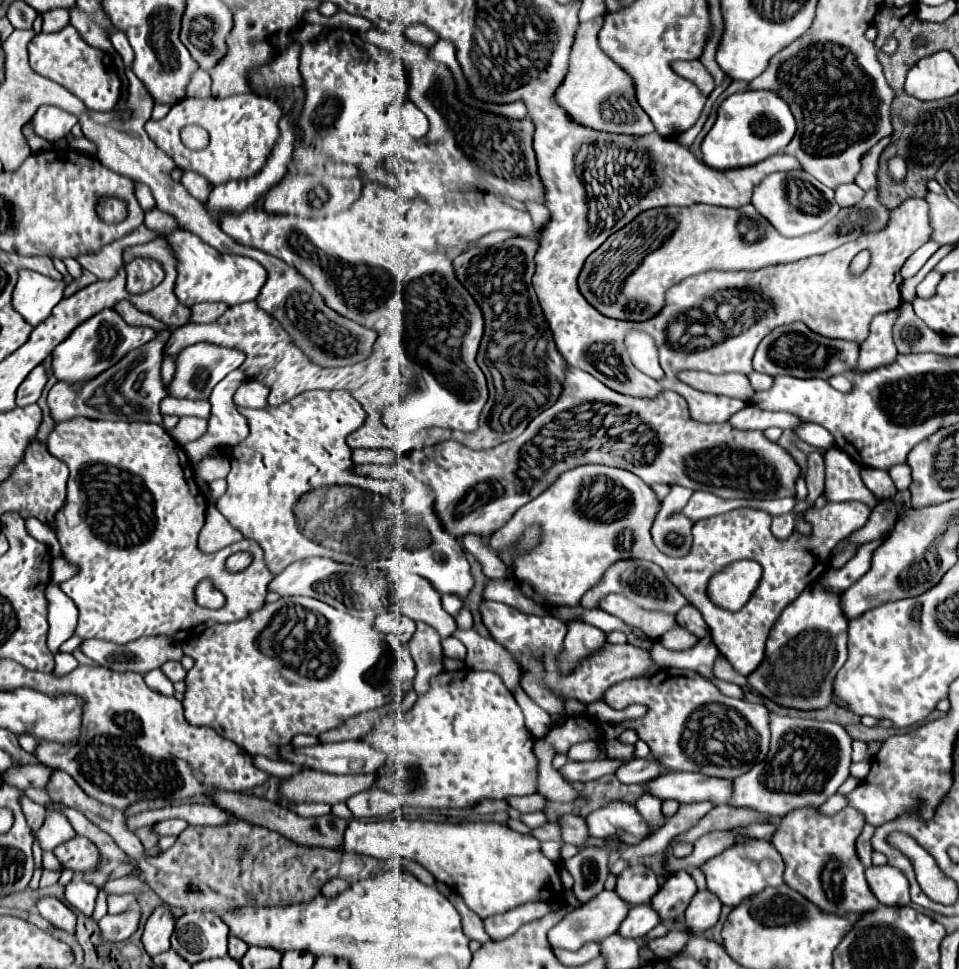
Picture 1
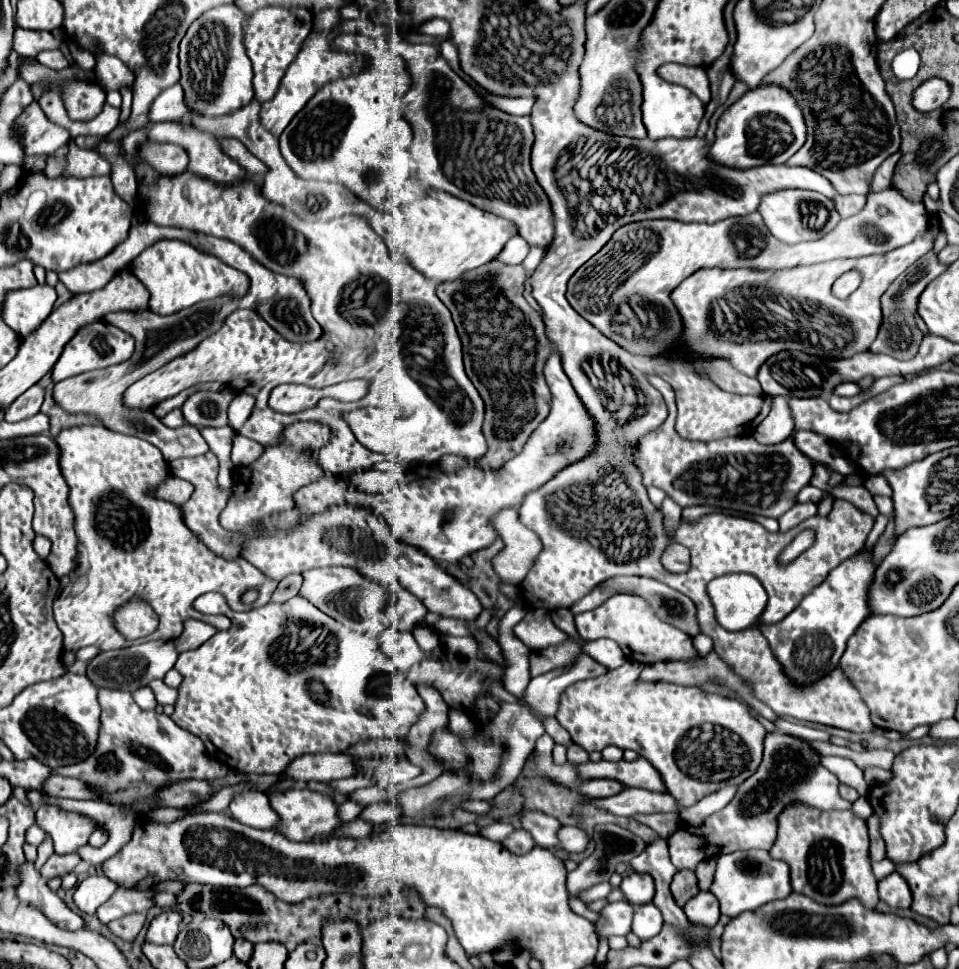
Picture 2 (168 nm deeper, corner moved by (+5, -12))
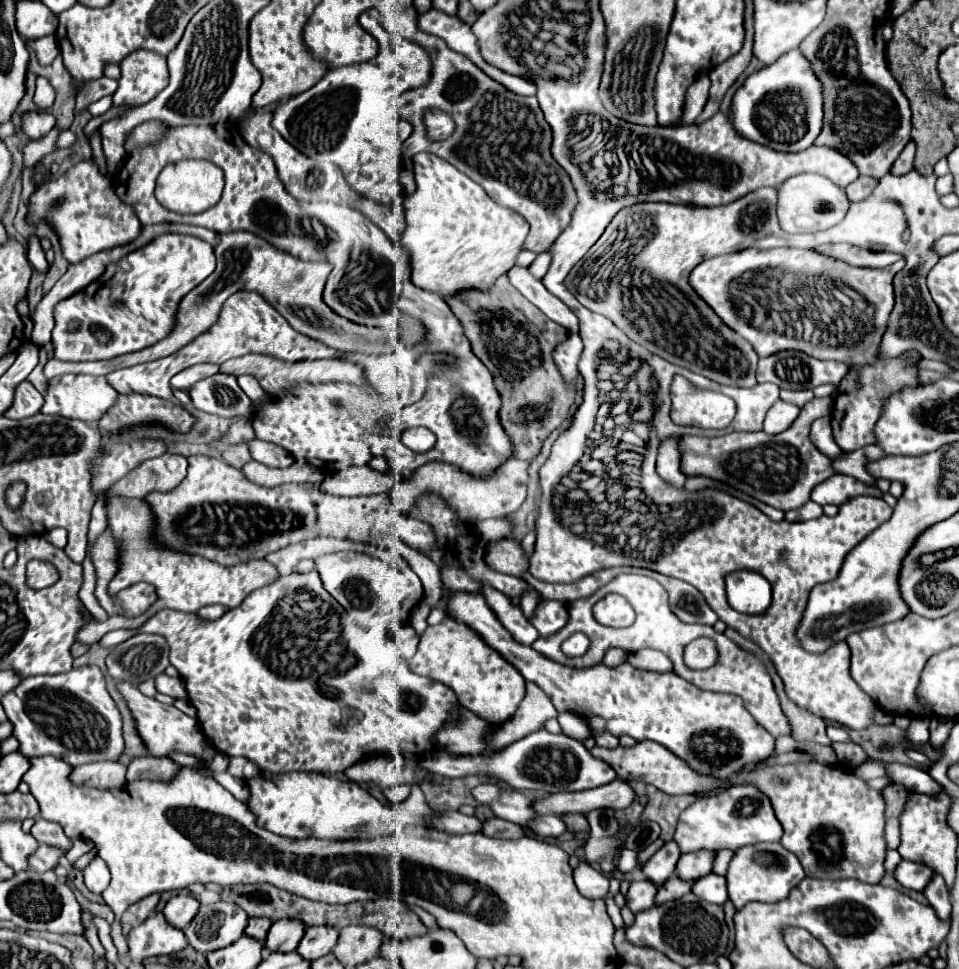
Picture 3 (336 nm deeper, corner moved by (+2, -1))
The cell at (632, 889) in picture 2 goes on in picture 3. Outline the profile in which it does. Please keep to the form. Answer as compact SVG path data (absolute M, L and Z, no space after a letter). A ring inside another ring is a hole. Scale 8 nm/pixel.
M665 842L663 848L659 848L651 860L643 866L643 874L655 882L655 884L663 884L663 880L667 880L673 872L675 872L675 864L681 858L681 850L675 842Z

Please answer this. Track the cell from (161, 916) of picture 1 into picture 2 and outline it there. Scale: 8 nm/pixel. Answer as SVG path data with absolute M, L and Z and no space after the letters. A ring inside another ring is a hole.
M164 911L150 921L146 941L154 945L172 945L176 935L180 933L180 913L178 911Z

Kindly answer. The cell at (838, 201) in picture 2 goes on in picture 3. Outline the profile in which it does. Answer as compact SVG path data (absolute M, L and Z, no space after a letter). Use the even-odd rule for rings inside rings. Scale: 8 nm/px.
M859 176L853 184L849 184L849 186L845 188L845 192L847 192L847 196L849 196L851 202L861 202L861 200L865 200L865 198L875 190L877 182L879 182L879 180L873 180L873 178L869 178L869 176Z

